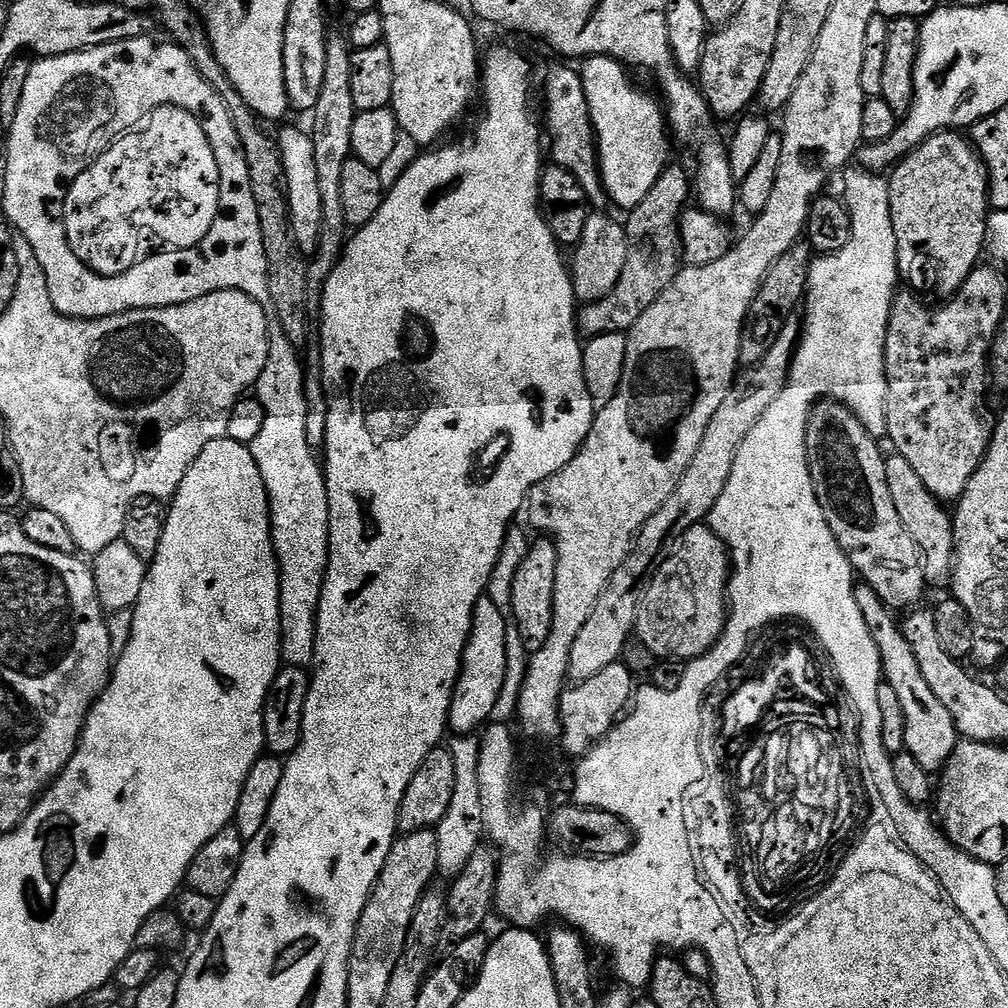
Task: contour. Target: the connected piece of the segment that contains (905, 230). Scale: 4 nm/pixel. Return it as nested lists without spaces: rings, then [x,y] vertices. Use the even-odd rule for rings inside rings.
[[[956,130],[935,132],[891,169],[887,177],[890,194],[890,217],[897,239],[899,279],[911,291],[928,296],[947,298],[959,290],[966,278],[981,263],[988,239],[988,167],[980,158],[971,139]]]

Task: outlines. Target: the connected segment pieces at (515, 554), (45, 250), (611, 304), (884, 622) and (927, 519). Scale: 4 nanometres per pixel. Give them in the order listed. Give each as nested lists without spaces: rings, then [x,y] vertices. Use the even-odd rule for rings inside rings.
[[[517,526],[509,527],[504,545],[500,551],[498,562],[494,566],[494,574],[490,574],[487,595],[498,610],[506,616],[506,682],[502,682],[502,691],[498,693],[498,703],[492,711],[491,723],[508,724],[517,715],[516,707],[522,694],[522,682],[526,678],[528,669],[528,657],[530,655],[527,646],[522,642],[522,634],[518,634],[518,622],[514,622],[512,615],[512,599],[514,598],[514,574],[518,574],[518,569],[522,566],[522,561],[528,553],[530,536],[527,536],[522,529]]]
[[[149,34],[123,40],[122,42],[110,42],[106,46],[94,46],[81,52],[71,52],[61,56],[45,56],[37,59],[30,70],[30,78],[26,78],[26,90],[22,90],[22,102],[14,114],[14,122],[6,132],[6,136],[8,136],[8,161],[4,164],[3,215],[7,216],[8,223],[18,233],[19,239],[30,242],[30,250],[34,250],[34,258],[46,278],[46,290],[50,290],[50,302],[54,302],[54,310],[58,310],[62,315],[69,316],[75,320],[97,320],[98,318],[106,318],[110,314],[122,314],[139,308],[165,308],[182,302],[190,302],[194,298],[202,298],[206,294],[214,294],[218,290],[238,290],[261,302],[267,301],[268,298],[268,263],[266,262],[266,254],[262,250],[262,230],[258,226],[258,205],[254,203],[254,194],[250,191],[250,169],[246,166],[246,154],[242,150],[238,130],[234,130],[230,110],[226,110],[220,95],[212,89],[210,82],[206,82],[206,78],[202,78],[202,74],[198,74],[194,62],[190,62],[190,58],[177,44],[173,44],[171,39],[168,38],[156,41],[154,37],[155,35]],[[167,104],[178,106],[182,110],[202,118],[204,133],[214,150],[214,162],[218,162],[220,213],[218,218],[214,218],[214,226],[210,226],[210,234],[207,235],[205,243],[201,243],[198,248],[193,248],[189,253],[162,255],[159,259],[149,260],[148,263],[142,264],[139,268],[127,271],[125,275],[103,276],[94,270],[90,270],[76,257],[74,250],[70,250],[70,242],[66,238],[66,226],[64,225],[64,203],[68,197],[68,187],[95,162],[98,156],[102,155],[104,149],[111,148],[121,136],[125,135],[129,130],[135,129],[148,113]]]
[[[675,162],[665,167],[664,173],[654,182],[654,190],[638,202],[636,208],[627,213],[624,224],[626,234],[626,266],[622,266],[622,278],[618,286],[606,294],[606,298],[595,300],[593,304],[584,304],[578,312],[578,328],[585,337],[627,332],[634,322],[658,302],[658,298],[674,282],[682,267],[682,249],[680,247],[680,218],[685,211],[684,203],[690,200],[694,184],[690,172]]]
[[[863,582],[856,584],[856,601],[858,610],[862,610],[862,618],[866,618],[866,630],[870,630],[870,638],[874,638],[880,651],[880,661],[884,664],[883,679],[894,686],[898,699],[902,702],[902,711],[906,714],[904,747],[907,752],[914,754],[918,766],[933,774],[939,773],[958,743],[954,718],[950,718],[946,706],[938,702],[934,690],[930,690],[926,683],[922,669],[918,666],[918,658],[914,658],[914,650],[910,650],[910,642],[906,642],[903,627],[892,617],[895,616],[893,609],[887,608],[876,591]]]
[[[892,454],[885,459],[886,482],[890,486],[890,498],[894,498],[894,510],[898,510],[898,518],[902,518],[902,526],[914,538],[916,549],[920,552],[920,559],[924,562],[925,585],[940,588],[952,579],[954,567],[954,553],[956,543],[952,533],[952,518],[941,501],[933,498],[930,490],[922,486],[922,478],[914,474],[914,466],[906,462],[906,458]]]

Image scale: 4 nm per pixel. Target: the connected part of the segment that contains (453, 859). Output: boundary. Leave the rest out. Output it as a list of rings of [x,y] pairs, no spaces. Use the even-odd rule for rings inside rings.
[[[475,735],[456,736],[453,741],[450,751],[454,758],[454,794],[450,797],[450,810],[446,810],[446,818],[442,818],[442,822],[434,829],[434,863],[441,873],[449,872],[449,877],[455,878],[466,862],[470,862],[470,854],[482,847],[485,834],[477,781],[479,739]]]

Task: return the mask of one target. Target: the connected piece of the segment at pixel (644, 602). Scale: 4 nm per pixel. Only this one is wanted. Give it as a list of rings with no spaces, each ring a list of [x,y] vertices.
[[[707,523],[690,526],[648,583],[636,615],[635,636],[660,660],[687,662],[706,654],[724,633],[729,575],[728,548],[718,534]]]

